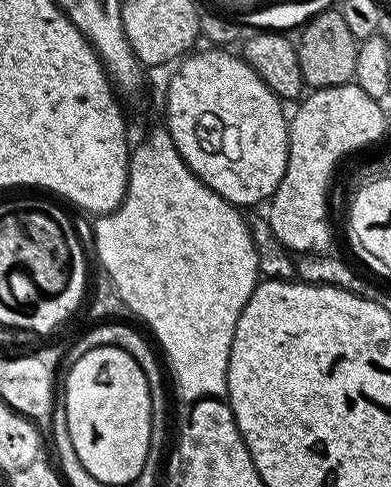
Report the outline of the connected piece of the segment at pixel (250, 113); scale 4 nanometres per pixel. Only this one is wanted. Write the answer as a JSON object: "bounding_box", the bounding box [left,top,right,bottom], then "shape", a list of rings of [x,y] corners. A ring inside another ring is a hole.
{"bounding_box":[163,47,289,207],"shape":[[[217,47],[209,48],[209,51],[203,51],[201,53],[194,52],[187,58],[184,58],[178,67],[174,70],[172,81],[169,85],[167,96],[165,96],[165,108],[163,115],[167,117],[165,119],[165,126],[169,134],[172,137],[172,141],[176,145],[176,149],[180,153],[180,157],[184,159],[184,162],[191,167],[193,174],[200,179],[200,181],[211,187],[221,198],[227,202],[231,202],[238,207],[246,207],[245,205],[255,205],[262,201],[266,202],[273,196],[274,191],[279,187],[279,183],[282,182],[283,174],[287,167],[287,151],[289,150],[289,127],[288,118],[286,113],[283,113],[281,105],[283,105],[280,97],[271,91],[263,79],[259,78],[259,75],[255,70],[250,67],[249,64],[240,56],[233,56],[228,50],[220,49]],[[209,126],[213,126],[215,133],[213,135],[214,141],[209,141],[208,135],[205,133],[205,129]]]}

